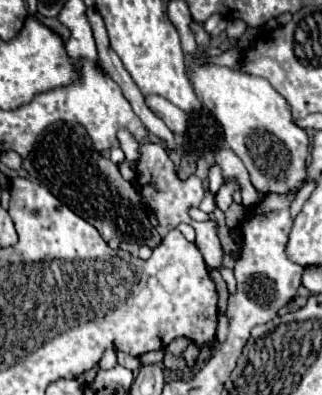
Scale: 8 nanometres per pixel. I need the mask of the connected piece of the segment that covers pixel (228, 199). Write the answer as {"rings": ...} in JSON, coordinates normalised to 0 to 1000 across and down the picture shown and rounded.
{"rings":[[[705,461],[705,466],[693,466],[693,476],[674,486],[674,496],[668,496],[668,516],[674,516],[674,527],[686,527],[693,537],[711,527],[711,516],[724,511],[724,486],[730,481],[742,481],[742,471],[730,466],[730,461]]]}

